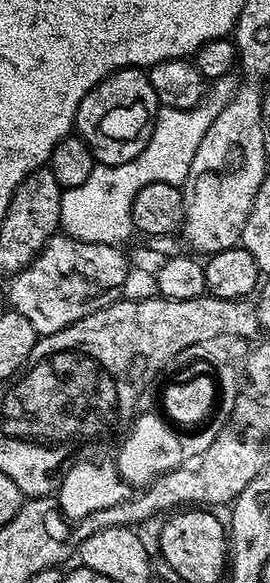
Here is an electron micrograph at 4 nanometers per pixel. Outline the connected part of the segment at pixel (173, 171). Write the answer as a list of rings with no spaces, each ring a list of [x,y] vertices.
[[[235,73],[211,79],[204,97],[190,109],[159,107],[152,121],[151,138],[146,148],[133,160],[122,165],[95,165],[86,182],[61,193],[60,221],[71,238],[88,243],[123,245],[135,233],[132,220],[133,198],[146,184],[166,183],[181,187],[189,176],[190,164],[197,154],[198,144],[206,134],[214,116],[230,104],[238,78]]]

